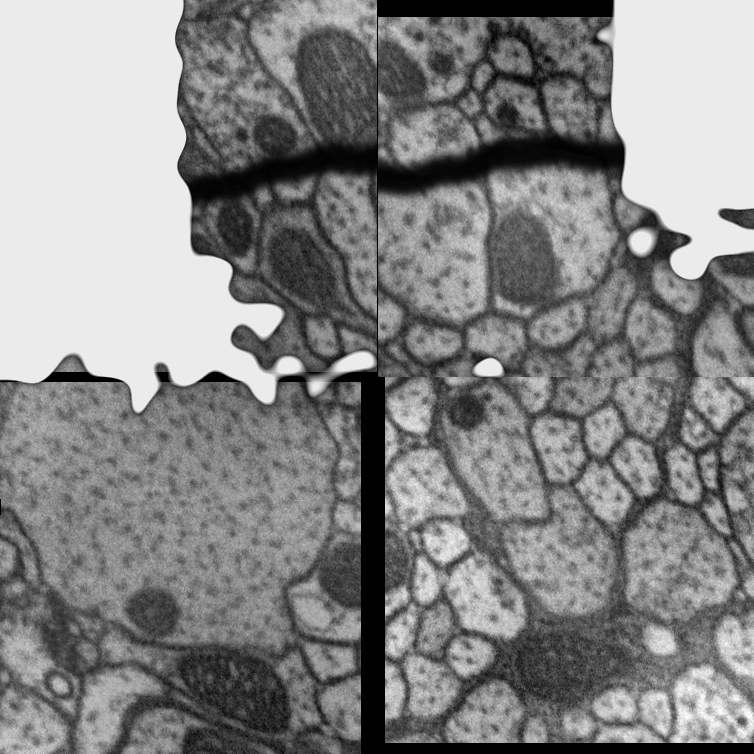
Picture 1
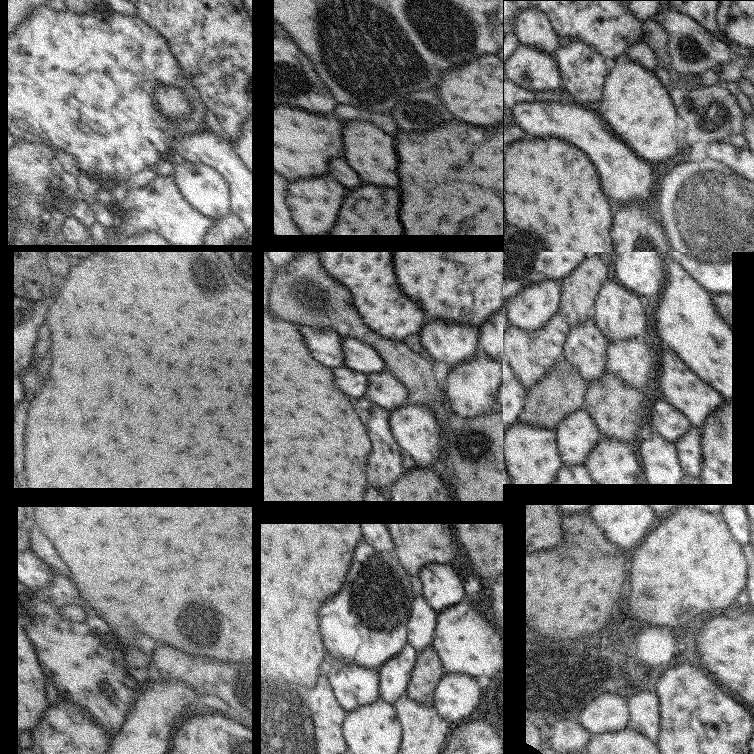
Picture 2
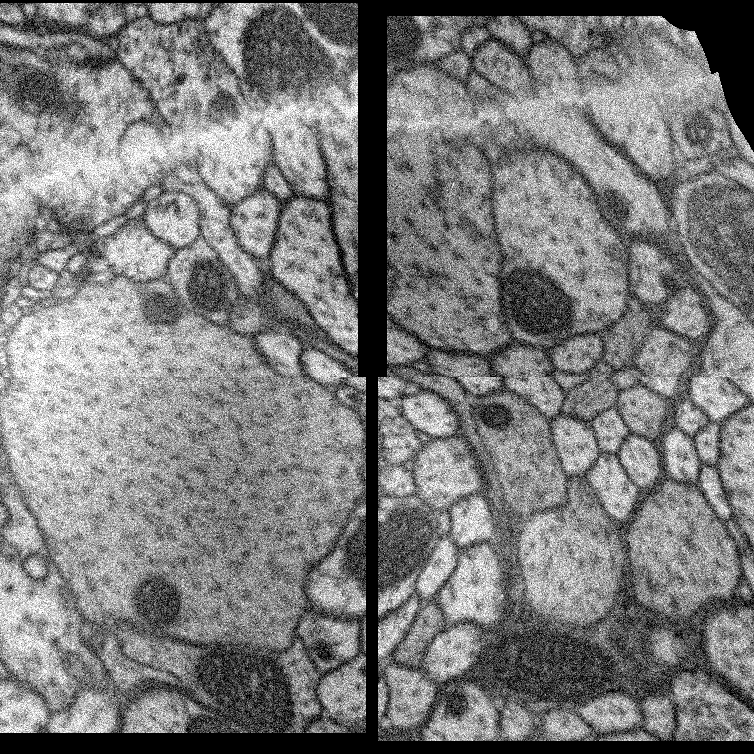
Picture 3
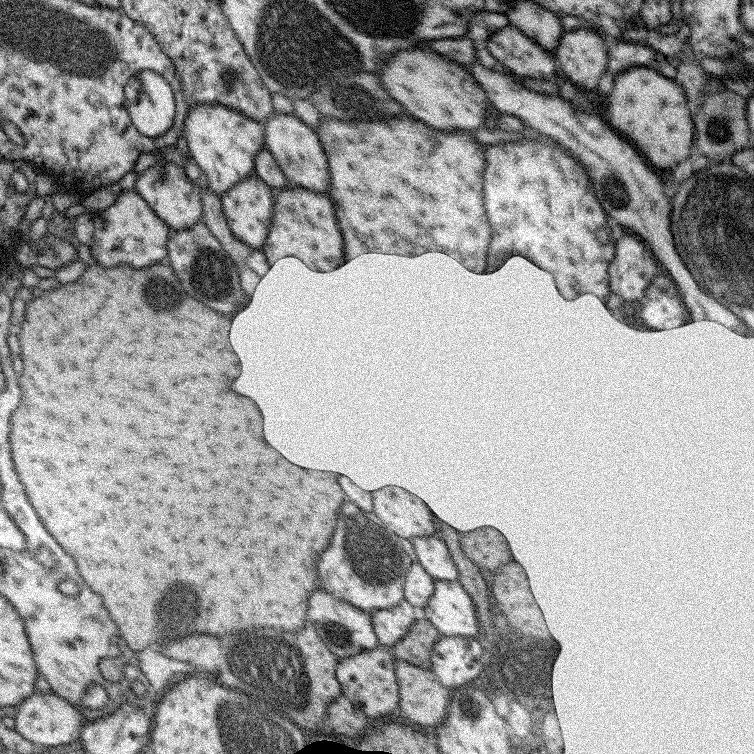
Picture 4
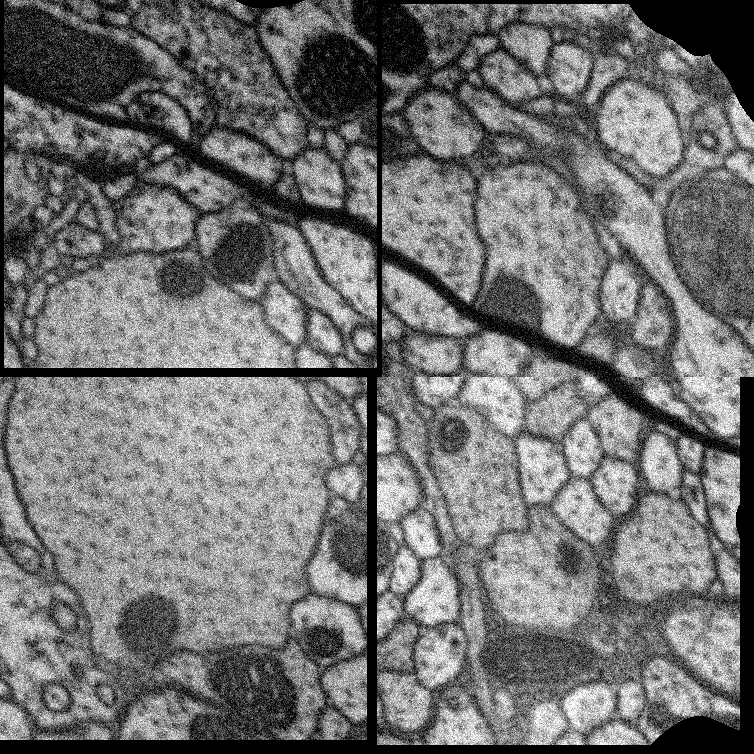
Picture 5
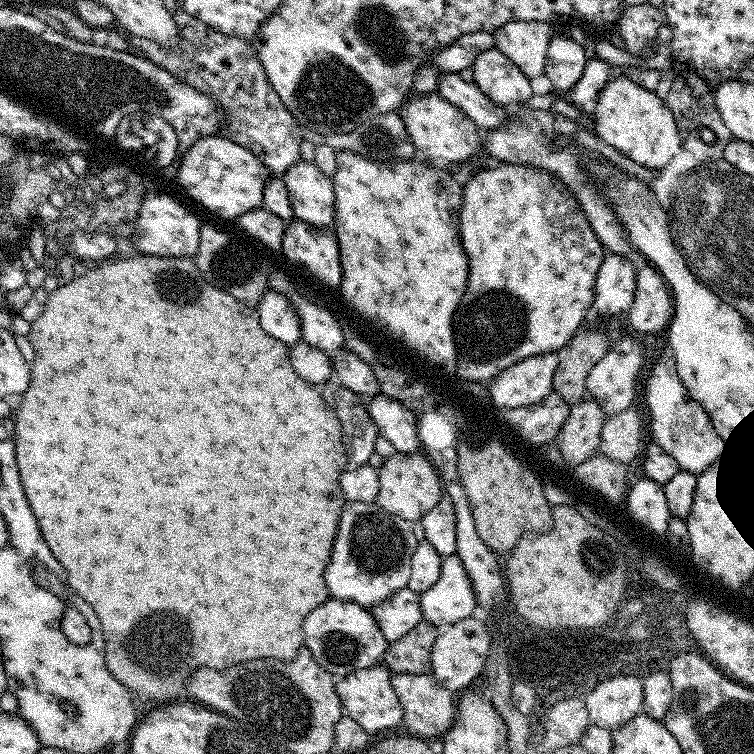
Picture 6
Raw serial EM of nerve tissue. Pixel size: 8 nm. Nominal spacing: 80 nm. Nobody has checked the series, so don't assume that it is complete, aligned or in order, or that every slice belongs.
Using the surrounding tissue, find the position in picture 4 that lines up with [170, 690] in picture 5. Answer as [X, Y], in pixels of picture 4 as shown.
[197, 679]

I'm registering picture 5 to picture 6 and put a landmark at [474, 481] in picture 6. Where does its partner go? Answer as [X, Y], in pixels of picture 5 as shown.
[449, 483]

